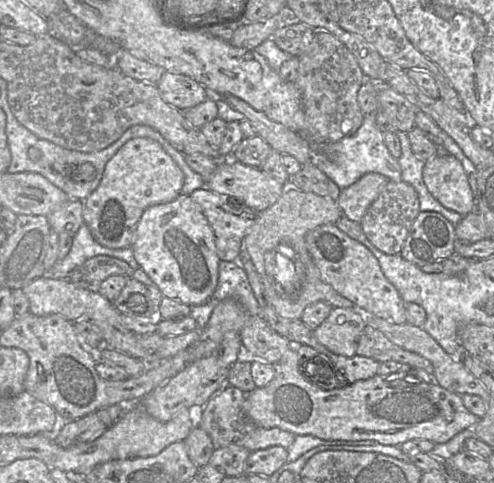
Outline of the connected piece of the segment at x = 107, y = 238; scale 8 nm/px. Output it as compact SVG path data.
M150 138L127 141L107 162L99 186L83 201L83 220L93 238L111 249L128 248L143 212L181 194L184 173L162 146Z

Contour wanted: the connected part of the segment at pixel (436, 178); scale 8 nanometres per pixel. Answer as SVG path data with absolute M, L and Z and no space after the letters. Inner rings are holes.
M452 155L426 161L423 180L429 192L447 209L466 216L473 210L473 193L462 163Z

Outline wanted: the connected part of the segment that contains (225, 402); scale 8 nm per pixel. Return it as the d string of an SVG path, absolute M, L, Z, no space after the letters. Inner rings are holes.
M224 385L204 406L200 427L210 436L215 448L238 445L253 452L272 446L288 449L295 440L293 433L280 428L264 428L254 423L244 410L247 393L237 387Z

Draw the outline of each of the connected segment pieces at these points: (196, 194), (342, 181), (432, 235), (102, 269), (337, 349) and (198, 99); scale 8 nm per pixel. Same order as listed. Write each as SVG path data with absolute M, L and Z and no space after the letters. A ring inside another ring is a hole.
M206 185L193 191L190 197L200 207L214 232L220 261L238 262L243 239L259 212L235 203L227 195L209 190Z
M377 111L365 115L362 125L352 136L322 145L318 151L312 150L311 162L342 190L370 172L382 174L390 181L402 181L399 161L391 155L385 145L383 133L377 126L376 115Z
M420 212L414 220L400 255L422 267L455 256L455 226L437 212Z
M98 255L77 266L68 275L68 280L92 292L98 292L101 283L111 275L132 277L133 269L121 260L111 256Z
M333 307L329 316L313 332L316 339L332 353L353 357L366 325L365 314L356 307ZM339 316L346 318L343 324L337 323Z
M164 71L156 84L164 100L172 107L185 111L205 101L211 94L192 78Z

